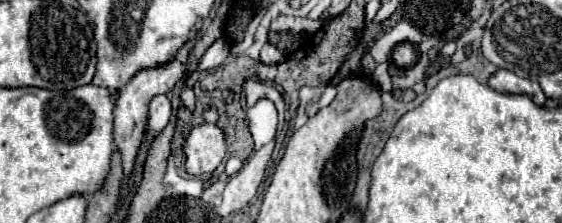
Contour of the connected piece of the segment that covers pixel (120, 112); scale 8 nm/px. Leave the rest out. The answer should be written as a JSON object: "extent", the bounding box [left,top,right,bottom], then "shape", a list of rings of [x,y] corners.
{"extent":[113,59,185,177],"shape":[[[173,59],[173,61],[165,63],[165,65],[157,65],[157,67],[149,67],[149,69],[137,71],[129,79],[129,83],[119,89],[113,110],[113,136],[117,149],[123,155],[125,177],[129,177],[129,173],[133,169],[133,161],[135,161],[135,155],[139,151],[139,145],[141,145],[141,139],[143,139],[143,133],[145,133],[145,125],[147,125],[147,105],[149,105],[151,97],[161,95],[161,93],[169,93],[175,87],[175,83],[183,77],[183,73],[185,73],[185,65],[181,65],[177,59]]]}

